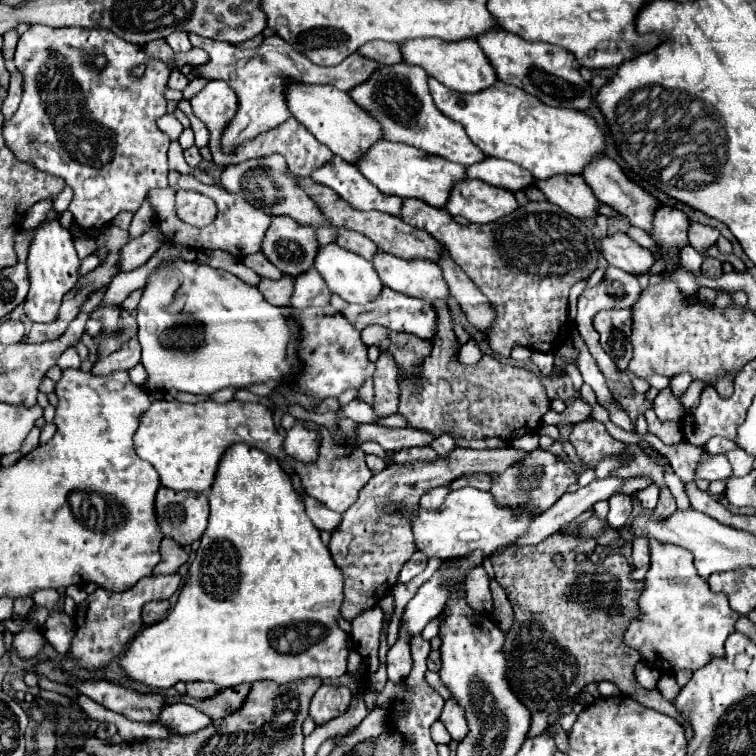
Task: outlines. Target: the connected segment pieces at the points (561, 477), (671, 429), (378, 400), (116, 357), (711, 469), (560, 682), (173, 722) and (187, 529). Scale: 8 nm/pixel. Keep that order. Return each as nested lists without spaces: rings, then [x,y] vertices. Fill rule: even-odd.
[[[534,450],[526,456],[524,462],[514,464],[512,468],[508,468],[502,474],[494,474],[494,486],[492,486],[492,494],[496,498],[498,504],[506,504],[506,506],[528,506],[532,510],[548,510],[564,492],[570,484],[578,482],[578,474],[568,468],[568,464],[554,456],[548,450]]]
[[[648,408],[646,412],[644,412],[644,416],[646,416],[646,420],[648,420],[648,434],[654,434],[654,436],[658,436],[664,444],[678,444],[678,442],[682,442],[684,438],[682,438],[682,426],[680,426],[680,422],[660,422],[658,418],[656,418],[656,414],[654,414],[654,408]]]
[[[380,352],[374,372],[374,412],[378,416],[390,416],[398,410],[398,366],[390,352]]]
[[[132,338],[128,344],[124,344],[118,352],[114,352],[108,358],[100,358],[91,369],[92,374],[104,376],[112,374],[116,370],[128,370],[140,362],[140,344],[136,338]]]
[[[708,450],[702,452],[698,466],[696,466],[696,478],[704,480],[728,480],[732,476],[732,466],[724,454],[710,454]]]
[[[552,534],[550,538],[542,540],[536,546],[516,546],[516,548],[510,546],[490,556],[496,582],[504,588],[514,610],[514,626],[512,630],[508,630],[506,644],[504,644],[504,652],[510,662],[508,680],[512,684],[512,690],[532,712],[538,712],[538,710],[556,710],[558,704],[562,704],[566,698],[576,696],[590,682],[610,680],[618,686],[622,694],[632,696],[636,702],[644,704],[646,708],[654,708],[662,714],[678,718],[678,722],[686,728],[686,738],[690,738],[692,736],[690,728],[684,724],[676,708],[668,700],[664,700],[656,688],[644,690],[634,678],[628,678],[628,672],[634,672],[640,654],[624,644],[624,632],[632,620],[640,618],[638,598],[644,590],[644,580],[630,578],[632,566],[626,562],[622,554],[610,554],[600,564],[592,564],[592,562],[578,564],[574,560],[576,554],[580,552],[592,554],[594,548],[596,548],[596,540],[582,540],[568,534]],[[558,552],[564,554],[562,568],[556,568],[552,562],[552,556]]]
[[[176,702],[176,704],[164,706],[164,712],[160,712],[160,720],[156,720],[156,722],[166,726],[172,732],[192,734],[192,732],[208,726],[212,720],[206,714],[202,714],[200,710],[196,710],[194,706]]]
[[[160,486],[158,494],[156,494],[154,510],[156,510],[156,522],[158,522],[160,532],[164,536],[176,540],[180,546],[200,540],[200,536],[204,534],[204,530],[208,526],[208,496],[200,494],[200,492],[192,492],[192,490],[178,492],[178,490]]]

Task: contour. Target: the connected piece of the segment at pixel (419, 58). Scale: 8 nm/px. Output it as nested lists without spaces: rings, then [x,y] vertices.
[[[416,38],[416,40],[404,40],[400,44],[400,50],[402,50],[406,64],[424,68],[428,76],[436,78],[444,86],[458,90],[462,94],[480,92],[496,82],[494,70],[492,70],[488,58],[484,56],[484,52],[480,50],[476,40],[448,42],[448,40],[440,40],[440,38]]]

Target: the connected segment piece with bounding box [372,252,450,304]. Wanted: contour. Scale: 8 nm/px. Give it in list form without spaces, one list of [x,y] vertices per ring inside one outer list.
[[[376,252],[376,256],[372,258],[372,266],[376,266],[376,272],[378,272],[380,280],[384,282],[384,286],[388,286],[388,288],[392,288],[396,292],[420,298],[420,300],[424,300],[428,304],[432,304],[438,298],[448,300],[448,294],[450,294],[448,286],[446,286],[444,278],[442,278],[440,268],[434,262],[428,262],[428,260],[400,260],[398,256]]]

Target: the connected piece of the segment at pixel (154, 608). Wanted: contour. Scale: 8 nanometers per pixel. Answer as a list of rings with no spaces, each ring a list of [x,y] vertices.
[[[162,600],[162,602],[148,602],[144,608],[142,608],[142,622],[148,626],[148,624],[154,624],[158,622],[164,612],[168,608],[168,600]]]

